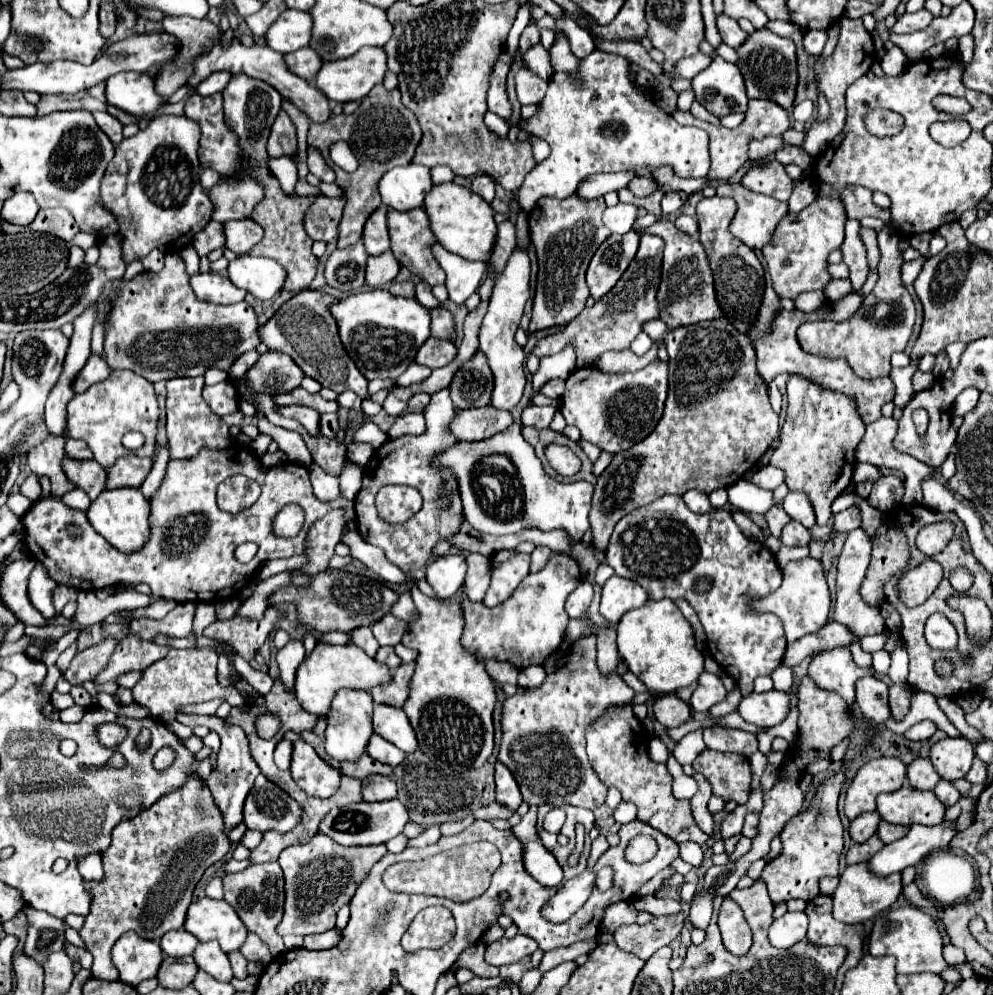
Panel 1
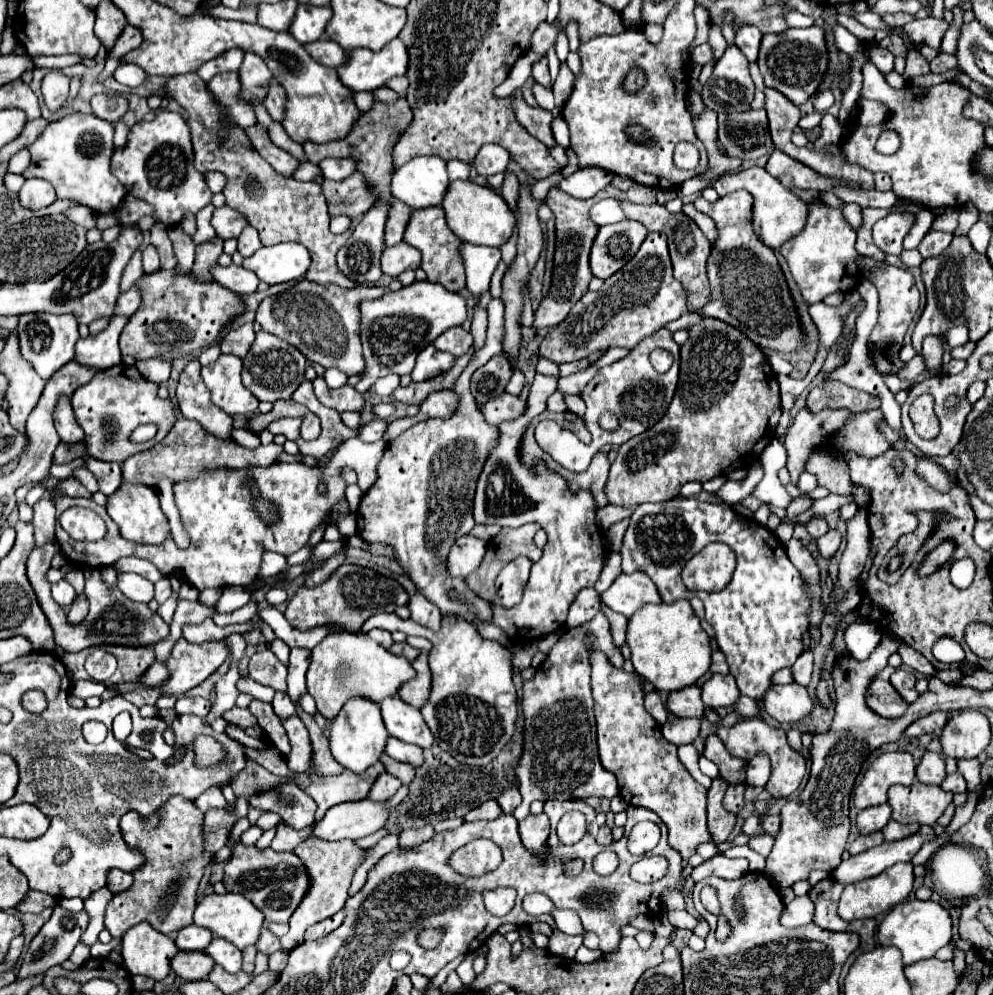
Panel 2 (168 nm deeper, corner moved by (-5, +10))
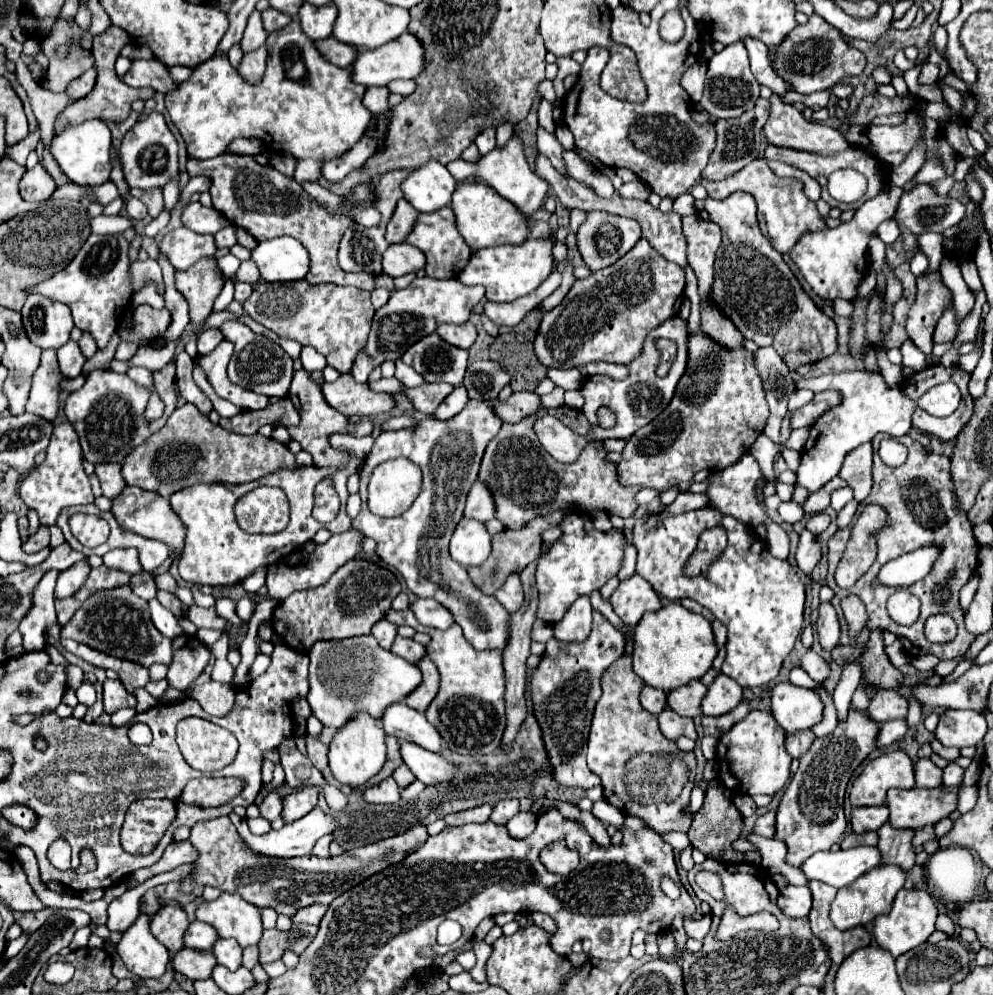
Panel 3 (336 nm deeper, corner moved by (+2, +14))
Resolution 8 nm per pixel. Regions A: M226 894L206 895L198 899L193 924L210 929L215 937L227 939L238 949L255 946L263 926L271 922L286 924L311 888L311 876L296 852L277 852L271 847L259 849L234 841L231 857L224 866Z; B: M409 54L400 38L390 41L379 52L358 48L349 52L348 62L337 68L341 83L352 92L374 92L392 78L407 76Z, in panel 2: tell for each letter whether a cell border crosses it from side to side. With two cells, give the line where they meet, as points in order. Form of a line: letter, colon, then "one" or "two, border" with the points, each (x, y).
A: two, border (227, 892), (243, 894), (263, 914), (266, 924)
B: one

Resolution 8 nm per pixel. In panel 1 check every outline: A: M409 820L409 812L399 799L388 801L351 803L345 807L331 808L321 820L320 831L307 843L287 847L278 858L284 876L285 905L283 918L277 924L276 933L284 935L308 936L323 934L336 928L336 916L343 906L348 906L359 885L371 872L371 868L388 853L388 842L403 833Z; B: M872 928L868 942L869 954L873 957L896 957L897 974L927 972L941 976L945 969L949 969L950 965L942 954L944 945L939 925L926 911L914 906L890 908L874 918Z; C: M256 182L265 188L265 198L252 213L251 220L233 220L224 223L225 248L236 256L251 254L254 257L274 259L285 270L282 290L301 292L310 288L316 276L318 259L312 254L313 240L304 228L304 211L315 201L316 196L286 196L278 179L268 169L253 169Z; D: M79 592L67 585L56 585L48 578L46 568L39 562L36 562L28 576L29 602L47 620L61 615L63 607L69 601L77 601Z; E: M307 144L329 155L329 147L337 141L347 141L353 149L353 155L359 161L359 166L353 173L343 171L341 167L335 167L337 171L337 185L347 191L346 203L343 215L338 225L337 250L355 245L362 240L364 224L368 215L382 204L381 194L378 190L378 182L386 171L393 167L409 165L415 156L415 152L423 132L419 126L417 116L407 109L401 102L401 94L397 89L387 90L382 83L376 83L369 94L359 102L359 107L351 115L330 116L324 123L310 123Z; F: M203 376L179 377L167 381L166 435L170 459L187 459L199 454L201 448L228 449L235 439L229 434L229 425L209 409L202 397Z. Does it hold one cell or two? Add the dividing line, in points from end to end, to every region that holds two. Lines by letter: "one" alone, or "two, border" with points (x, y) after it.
A: two, border (320, 831), (343, 845), (379, 843), (386, 845)
B: one
C: two, border (251, 220), (254, 220), (262, 228), (263, 236), (250, 253)
D: two, border (56, 585), (51, 592), (51, 601), (56, 614)
E: one
F: one

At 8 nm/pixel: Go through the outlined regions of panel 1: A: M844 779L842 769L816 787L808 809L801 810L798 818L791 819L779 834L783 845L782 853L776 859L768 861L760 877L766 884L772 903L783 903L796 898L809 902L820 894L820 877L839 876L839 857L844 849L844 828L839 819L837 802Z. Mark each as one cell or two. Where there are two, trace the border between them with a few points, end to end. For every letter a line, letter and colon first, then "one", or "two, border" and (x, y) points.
A: one

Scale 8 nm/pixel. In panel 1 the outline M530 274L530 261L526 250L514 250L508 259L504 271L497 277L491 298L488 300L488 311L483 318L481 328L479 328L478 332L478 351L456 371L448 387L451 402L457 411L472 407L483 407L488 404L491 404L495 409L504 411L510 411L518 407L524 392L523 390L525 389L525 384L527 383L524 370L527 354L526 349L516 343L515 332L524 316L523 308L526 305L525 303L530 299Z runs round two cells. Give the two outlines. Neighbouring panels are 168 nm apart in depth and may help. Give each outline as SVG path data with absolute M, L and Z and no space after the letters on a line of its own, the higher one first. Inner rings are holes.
M514 250L504 271L497 277L488 306L488 311L478 332L478 350L487 357L492 371L494 386L490 399L495 409L510 411L518 407L527 378L524 370L526 364L526 349L515 341L515 332L524 316L523 308L530 298L530 261L526 250Z
M478 350L456 371L448 391L458 411L490 404L493 386L494 379L487 357Z

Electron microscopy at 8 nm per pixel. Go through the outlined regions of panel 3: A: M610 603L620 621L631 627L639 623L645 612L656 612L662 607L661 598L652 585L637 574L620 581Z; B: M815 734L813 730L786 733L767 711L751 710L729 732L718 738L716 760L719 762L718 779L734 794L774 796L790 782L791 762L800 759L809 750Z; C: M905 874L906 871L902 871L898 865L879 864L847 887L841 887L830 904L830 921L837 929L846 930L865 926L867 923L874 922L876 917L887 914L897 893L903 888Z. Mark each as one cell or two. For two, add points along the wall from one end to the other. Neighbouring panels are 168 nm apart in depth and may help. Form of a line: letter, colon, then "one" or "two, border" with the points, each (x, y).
A: one
B: two, border (786, 733), (783, 745), (785, 750), (794, 758)
C: one

